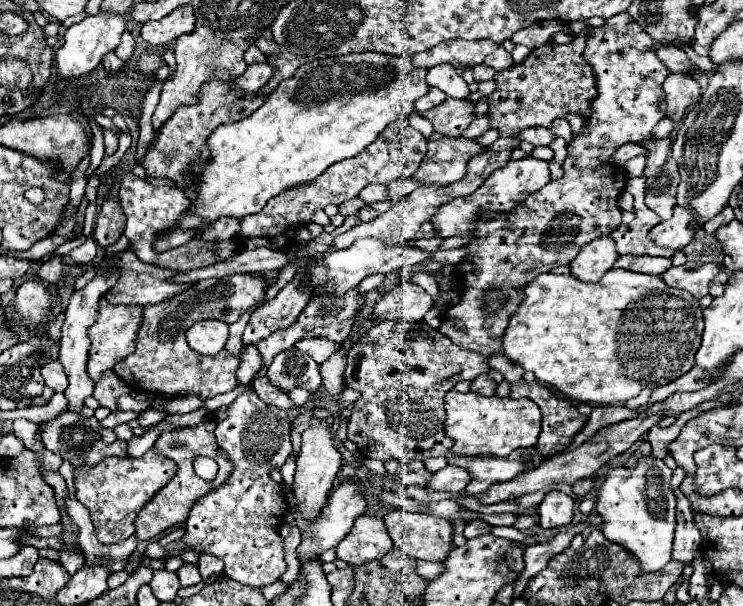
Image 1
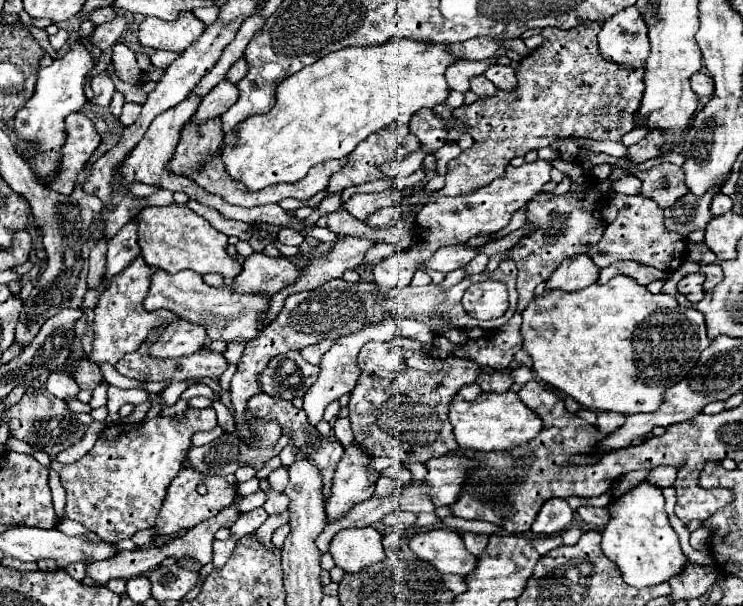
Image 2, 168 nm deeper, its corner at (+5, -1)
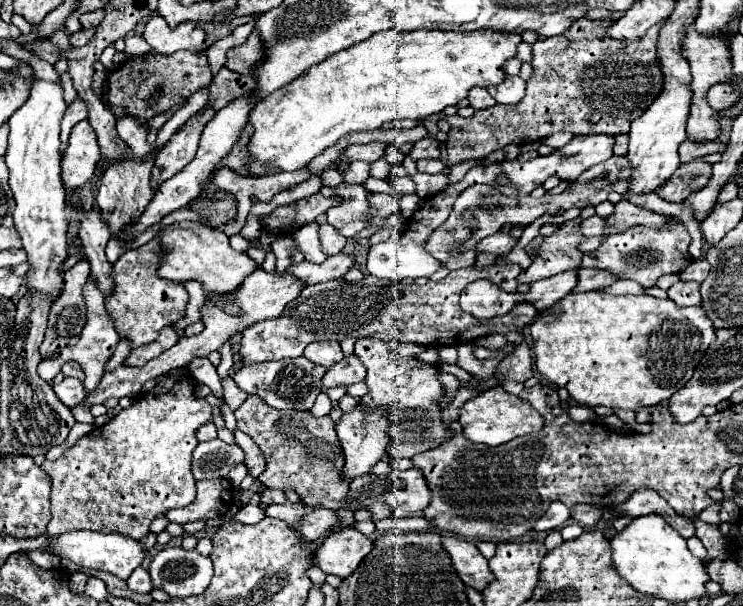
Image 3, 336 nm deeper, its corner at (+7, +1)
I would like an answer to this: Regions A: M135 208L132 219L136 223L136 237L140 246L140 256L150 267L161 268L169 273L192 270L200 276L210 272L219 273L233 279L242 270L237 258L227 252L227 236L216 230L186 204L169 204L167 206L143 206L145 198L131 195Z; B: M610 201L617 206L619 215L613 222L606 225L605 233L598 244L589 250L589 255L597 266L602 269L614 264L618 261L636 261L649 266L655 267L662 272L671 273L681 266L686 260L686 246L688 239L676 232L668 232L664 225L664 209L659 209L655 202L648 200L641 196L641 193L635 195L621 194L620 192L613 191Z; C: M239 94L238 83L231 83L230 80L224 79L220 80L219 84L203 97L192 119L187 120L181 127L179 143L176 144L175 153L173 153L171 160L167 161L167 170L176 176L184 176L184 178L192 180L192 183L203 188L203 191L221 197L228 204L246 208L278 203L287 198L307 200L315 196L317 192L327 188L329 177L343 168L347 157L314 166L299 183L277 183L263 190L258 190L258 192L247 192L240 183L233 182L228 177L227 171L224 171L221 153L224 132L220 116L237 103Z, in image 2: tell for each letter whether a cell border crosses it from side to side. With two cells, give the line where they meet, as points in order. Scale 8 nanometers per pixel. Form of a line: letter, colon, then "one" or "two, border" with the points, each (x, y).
A: one
B: one
C: two, border (219, 117), (211, 117), (201, 122), (191, 120)

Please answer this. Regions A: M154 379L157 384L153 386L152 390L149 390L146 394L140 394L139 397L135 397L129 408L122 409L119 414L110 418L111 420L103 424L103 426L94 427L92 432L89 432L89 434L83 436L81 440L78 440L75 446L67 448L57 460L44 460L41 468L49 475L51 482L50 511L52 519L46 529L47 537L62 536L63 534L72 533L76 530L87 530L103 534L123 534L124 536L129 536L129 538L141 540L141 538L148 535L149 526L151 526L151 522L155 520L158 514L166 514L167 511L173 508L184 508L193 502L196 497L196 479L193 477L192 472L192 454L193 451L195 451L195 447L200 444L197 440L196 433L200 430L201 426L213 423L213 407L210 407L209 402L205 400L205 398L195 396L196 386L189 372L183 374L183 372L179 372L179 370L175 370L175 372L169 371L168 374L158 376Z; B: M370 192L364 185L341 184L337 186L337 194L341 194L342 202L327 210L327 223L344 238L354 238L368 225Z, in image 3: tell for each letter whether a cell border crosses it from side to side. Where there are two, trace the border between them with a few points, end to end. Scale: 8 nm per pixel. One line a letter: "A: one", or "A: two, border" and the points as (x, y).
A: one
B: one

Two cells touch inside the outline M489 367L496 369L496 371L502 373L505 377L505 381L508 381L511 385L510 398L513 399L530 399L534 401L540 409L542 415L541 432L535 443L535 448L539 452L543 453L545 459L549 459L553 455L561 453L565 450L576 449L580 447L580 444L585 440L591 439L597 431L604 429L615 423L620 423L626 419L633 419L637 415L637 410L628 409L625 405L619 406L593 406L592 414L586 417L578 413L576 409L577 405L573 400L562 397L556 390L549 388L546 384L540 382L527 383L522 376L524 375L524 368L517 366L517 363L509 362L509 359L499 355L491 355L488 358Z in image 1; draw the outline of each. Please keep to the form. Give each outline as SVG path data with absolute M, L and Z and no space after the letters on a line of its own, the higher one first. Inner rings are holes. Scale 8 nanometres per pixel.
M502 354L491 355L491 357L488 358L488 362L491 369L496 369L497 372L499 371L502 373L505 377L505 381L510 383L510 398L530 399L538 405L542 415L542 421L541 432L535 443L535 448L543 453L545 459L549 459L553 455L567 450L569 444L572 443L574 436L577 432L581 431L581 428L587 423L589 417L578 413L579 411L576 409L577 405L573 400L562 397L556 390L552 391L546 384L541 384L540 382L527 383L524 381L522 378L525 372L524 368L522 366L517 366L517 363L509 362L509 359L502 356Z
M625 405L619 406L593 406L587 423L577 432L567 450L576 449L585 440L591 439L597 431L626 419L633 419L637 410L628 409Z

